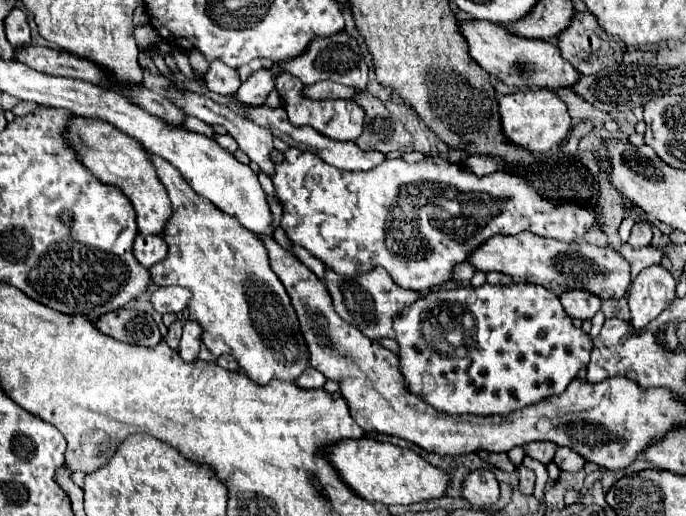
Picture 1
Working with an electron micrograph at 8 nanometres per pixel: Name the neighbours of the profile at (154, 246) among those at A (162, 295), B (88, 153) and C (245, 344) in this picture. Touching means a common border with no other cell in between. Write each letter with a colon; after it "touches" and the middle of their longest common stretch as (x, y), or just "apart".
A: apart
B: touches (149, 234)
C: touches (167, 251)

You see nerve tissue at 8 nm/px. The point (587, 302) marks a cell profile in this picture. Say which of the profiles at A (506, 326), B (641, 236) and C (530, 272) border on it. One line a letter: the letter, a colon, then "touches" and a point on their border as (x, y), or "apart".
A: touches (563, 308)
B: apart
C: touches (585, 291)

